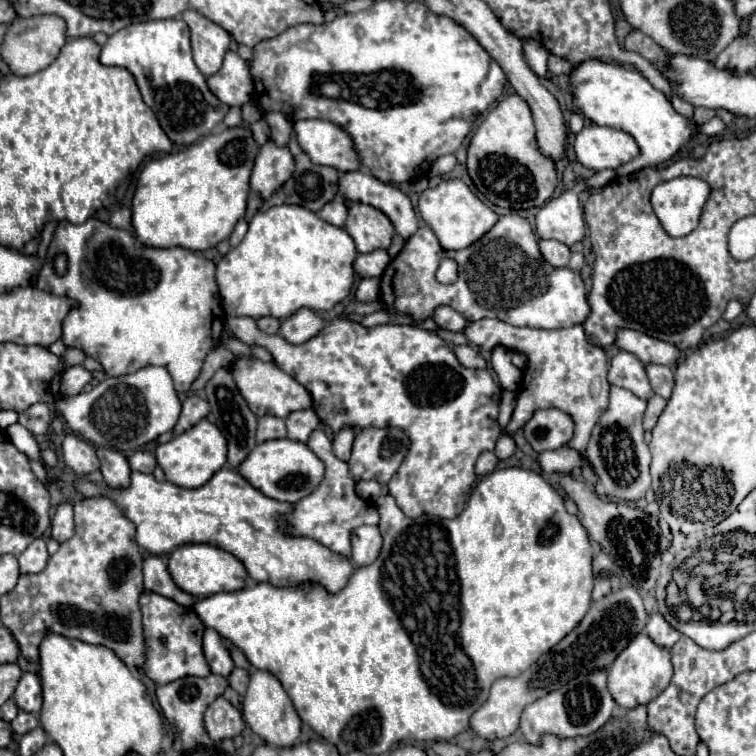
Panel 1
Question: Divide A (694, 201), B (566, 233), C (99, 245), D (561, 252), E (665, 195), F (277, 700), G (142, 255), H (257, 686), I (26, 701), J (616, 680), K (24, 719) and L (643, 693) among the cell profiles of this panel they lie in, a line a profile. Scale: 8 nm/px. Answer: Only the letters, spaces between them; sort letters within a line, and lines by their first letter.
A E
B
C G
D
F H
I
J L
K

